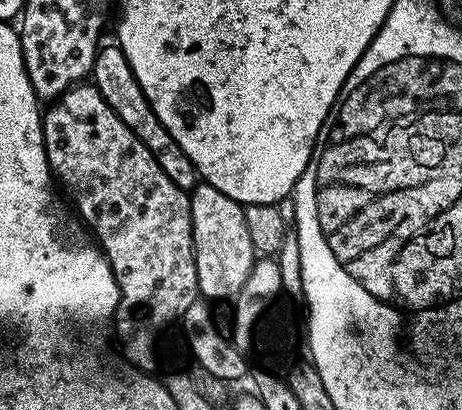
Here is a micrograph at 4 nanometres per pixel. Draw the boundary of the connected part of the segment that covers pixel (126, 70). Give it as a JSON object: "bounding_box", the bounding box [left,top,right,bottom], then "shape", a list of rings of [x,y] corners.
{"bounding_box":[91,46,199,193],"shape":[[[102,46],[98,50],[91,76],[93,86],[99,89],[103,101],[107,101],[107,105],[111,105],[115,117],[119,117],[119,121],[123,121],[123,125],[127,125],[127,129],[131,129],[131,133],[135,133],[135,137],[139,137],[139,141],[143,141],[143,145],[147,145],[147,149],[151,149],[151,157],[155,157],[155,161],[159,161],[159,169],[163,169],[163,173],[167,173],[167,177],[171,177],[171,181],[175,181],[175,185],[179,185],[179,189],[183,189],[186,193],[192,192],[199,182],[195,165],[189,160],[187,153],[183,153],[183,149],[179,149],[175,137],[171,137],[171,133],[167,133],[167,129],[151,109],[151,105],[120,46],[112,46]]]}

